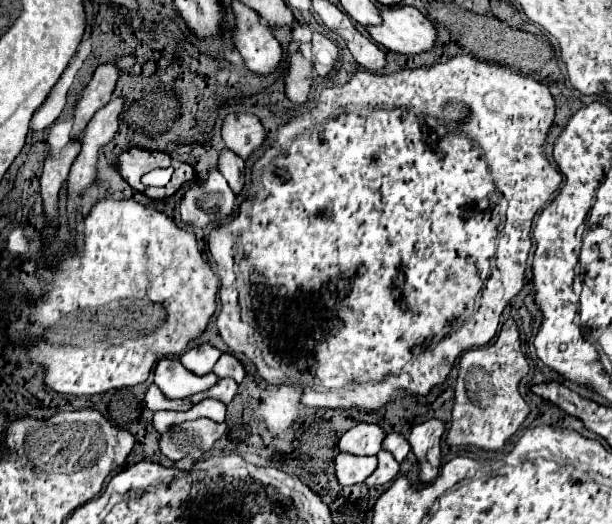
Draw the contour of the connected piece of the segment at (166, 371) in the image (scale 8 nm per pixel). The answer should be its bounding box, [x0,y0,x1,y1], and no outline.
[155,357,217,399]

